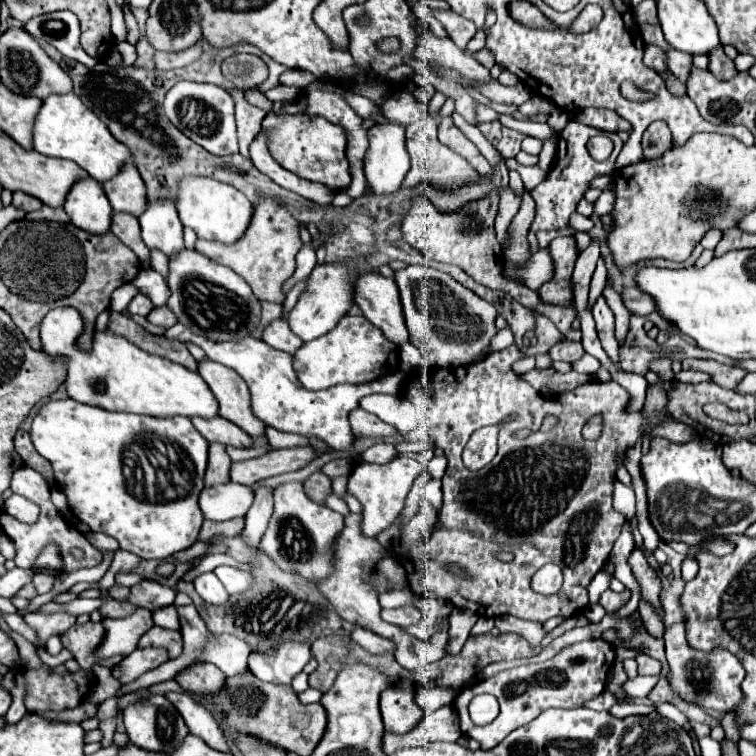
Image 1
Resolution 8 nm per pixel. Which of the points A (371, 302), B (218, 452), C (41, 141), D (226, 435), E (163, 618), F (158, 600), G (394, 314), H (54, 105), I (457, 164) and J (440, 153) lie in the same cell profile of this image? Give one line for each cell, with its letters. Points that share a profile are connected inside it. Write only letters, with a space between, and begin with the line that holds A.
A G
B
C H
D
E
F
I J

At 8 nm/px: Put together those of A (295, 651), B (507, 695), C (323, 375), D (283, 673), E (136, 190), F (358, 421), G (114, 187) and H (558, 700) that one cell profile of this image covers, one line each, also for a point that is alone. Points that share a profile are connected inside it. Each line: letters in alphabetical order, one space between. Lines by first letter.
A D
B H
C
E G
F

